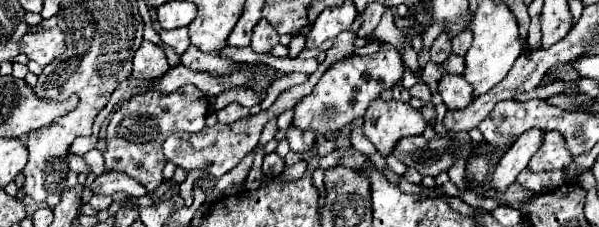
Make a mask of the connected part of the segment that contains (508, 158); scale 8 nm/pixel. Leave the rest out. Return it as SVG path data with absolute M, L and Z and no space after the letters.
M530 129L528 133L520 135L518 141L516 141L516 145L512 145L504 153L504 157L500 159L500 163L492 171L492 181L490 183L498 191L504 191L508 185L512 185L516 181L518 173L528 167L530 159L540 149L542 139L544 139L544 131L542 129Z

